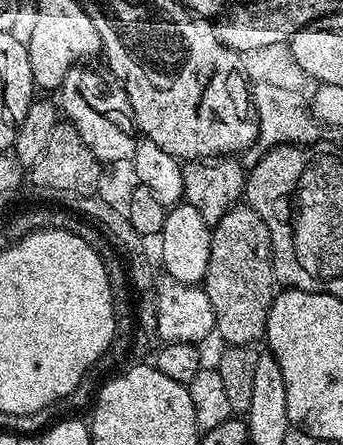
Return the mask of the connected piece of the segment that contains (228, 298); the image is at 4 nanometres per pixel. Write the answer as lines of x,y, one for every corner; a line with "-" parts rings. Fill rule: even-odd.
246,203
233,205
218,223
211,226
210,263
206,267
206,275
202,287
206,295
210,295
210,303
214,307
216,333
228,345
255,346
256,340
265,336
268,327
268,312
274,296
274,278
272,275
272,240
266,223

